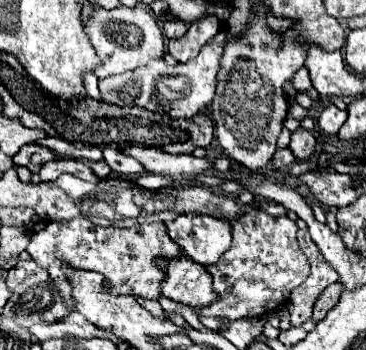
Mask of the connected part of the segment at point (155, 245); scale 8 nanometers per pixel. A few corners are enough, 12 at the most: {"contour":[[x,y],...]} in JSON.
{"contour":[[47,223],[27,253],[71,305],[63,261],[159,299],[181,249],[163,223]]}

